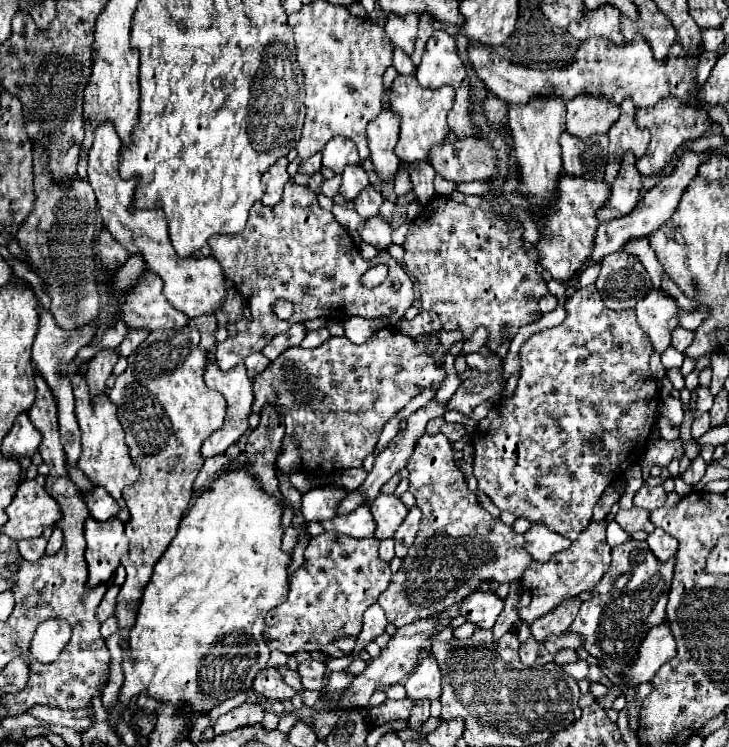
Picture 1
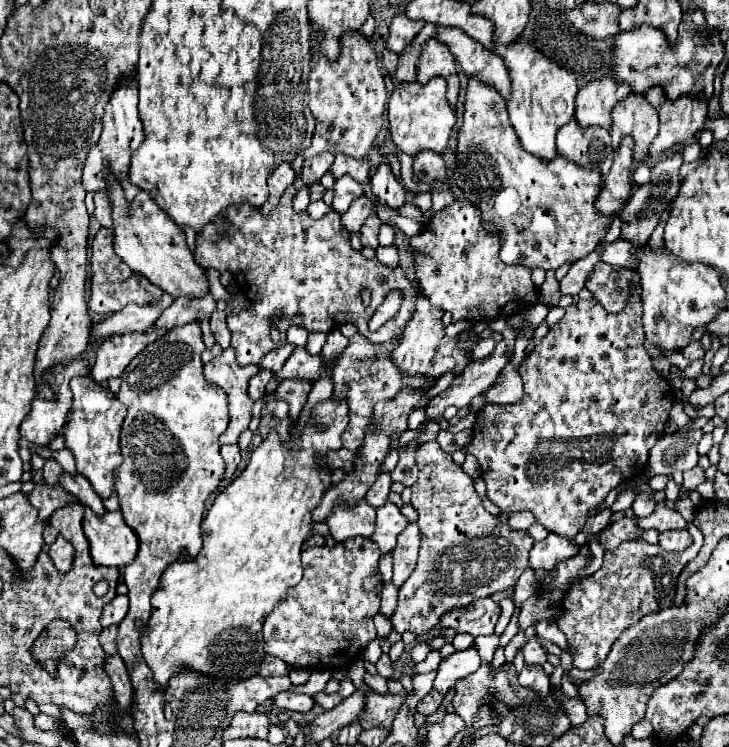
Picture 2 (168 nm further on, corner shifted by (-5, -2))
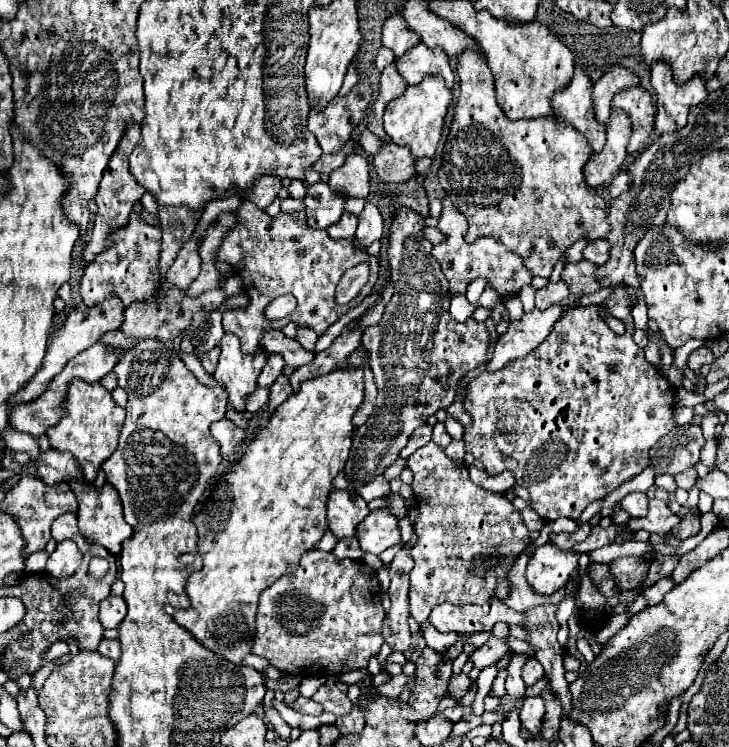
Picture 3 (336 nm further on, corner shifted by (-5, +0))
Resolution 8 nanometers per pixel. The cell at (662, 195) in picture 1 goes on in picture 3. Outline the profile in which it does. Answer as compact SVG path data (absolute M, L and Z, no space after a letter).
M564 281L548 283L546 287L542 287L542 289L538 289L538 291L536 291L536 309L544 311L544 309L548 309L550 305L560 303L560 301L562 301L562 299L566 299L568 295L570 295L568 283L564 283Z

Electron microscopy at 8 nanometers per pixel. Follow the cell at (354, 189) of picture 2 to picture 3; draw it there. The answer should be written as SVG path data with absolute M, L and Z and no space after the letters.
M316 183L308 187L306 193L306 217L312 227L326 229L334 225L334 221L340 221L346 205L346 193L334 191L328 183Z

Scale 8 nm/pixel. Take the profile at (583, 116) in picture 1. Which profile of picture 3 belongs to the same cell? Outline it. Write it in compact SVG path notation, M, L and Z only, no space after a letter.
M612 69L608 73L604 73L592 87L592 101L594 101L594 113L596 113L596 121L604 123L610 119L610 101L616 93L636 87L638 85L638 77L634 73L630 73L628 69Z

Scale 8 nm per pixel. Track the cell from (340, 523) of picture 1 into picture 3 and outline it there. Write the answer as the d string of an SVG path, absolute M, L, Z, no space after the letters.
M330 491L328 523L334 537L354 537L358 523L370 513L368 503L356 491Z

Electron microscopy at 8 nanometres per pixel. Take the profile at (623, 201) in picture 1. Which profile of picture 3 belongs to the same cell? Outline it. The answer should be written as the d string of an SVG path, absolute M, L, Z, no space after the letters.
M612 113L606 125L606 135L606 147L602 153L594 153L584 169L586 183L594 189L610 185L626 159L626 145L632 135L632 125L626 113Z

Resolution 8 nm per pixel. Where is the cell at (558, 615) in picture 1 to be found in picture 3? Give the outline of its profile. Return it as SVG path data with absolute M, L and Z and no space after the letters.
M528 657L526 665L522 667L522 679L524 679L524 683L530 687L530 685L534 685L542 675L544 675L544 669L542 669L542 665L536 661L536 657Z

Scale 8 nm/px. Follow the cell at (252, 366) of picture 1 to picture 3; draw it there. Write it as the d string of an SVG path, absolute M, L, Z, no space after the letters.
M256 387L248 397L246 397L246 411L256 413L258 409L262 409L262 405L268 401L268 389L264 387Z

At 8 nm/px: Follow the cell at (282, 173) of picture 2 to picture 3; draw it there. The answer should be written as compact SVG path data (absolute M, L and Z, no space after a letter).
M276 175L258 177L258 181L254 181L254 189L250 193L246 193L244 199L250 199L258 207L268 207L276 199L280 189L282 189L280 177L276 177Z

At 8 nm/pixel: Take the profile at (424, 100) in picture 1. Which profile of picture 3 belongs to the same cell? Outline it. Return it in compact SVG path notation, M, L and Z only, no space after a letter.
M426 77L420 85L412 85L398 99L390 101L384 111L384 131L392 137L396 145L410 147L416 159L432 157L436 153L438 141L442 137L444 119L448 105L452 101L452 91L444 85L442 77Z

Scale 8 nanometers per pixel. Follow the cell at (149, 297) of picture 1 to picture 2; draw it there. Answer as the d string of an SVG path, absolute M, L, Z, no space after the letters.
M100 229L98 235L92 241L92 255L90 255L90 301L88 309L98 313L98 315L114 315L128 303L150 303L156 301L162 295L162 289L150 283L144 275L138 275L132 271L126 263L118 263L118 255L114 253L114 243L112 243L112 229Z

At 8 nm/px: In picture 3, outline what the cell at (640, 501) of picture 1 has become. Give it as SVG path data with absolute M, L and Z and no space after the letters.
M630 493L622 499L622 509L630 517L646 517L648 513L648 495L646 493Z

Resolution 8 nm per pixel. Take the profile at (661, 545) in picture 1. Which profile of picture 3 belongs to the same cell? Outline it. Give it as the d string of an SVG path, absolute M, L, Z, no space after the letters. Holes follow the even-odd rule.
M696 511L694 515L692 515L692 513L686 515L686 517L680 521L678 529L676 529L676 531L670 531L668 535L670 535L670 537L676 537L676 539L680 539L680 541L696 535L696 533L700 531L700 513ZM694 515L696 515L696 517L694 517Z

